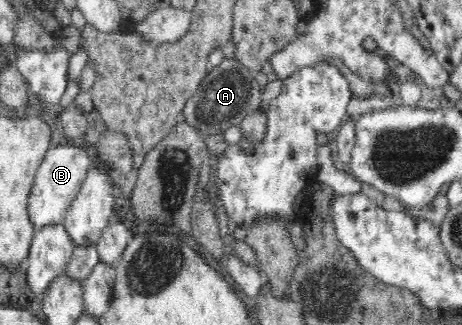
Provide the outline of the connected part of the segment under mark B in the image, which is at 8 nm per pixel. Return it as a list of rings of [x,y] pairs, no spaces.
[[[64,142],[52,146],[45,154],[44,160],[38,167],[35,181],[27,204],[28,221],[35,231],[48,228],[52,225],[62,225],[64,216],[68,212],[71,202],[76,198],[87,172],[91,168],[91,151],[82,149],[82,143],[72,144]]]

